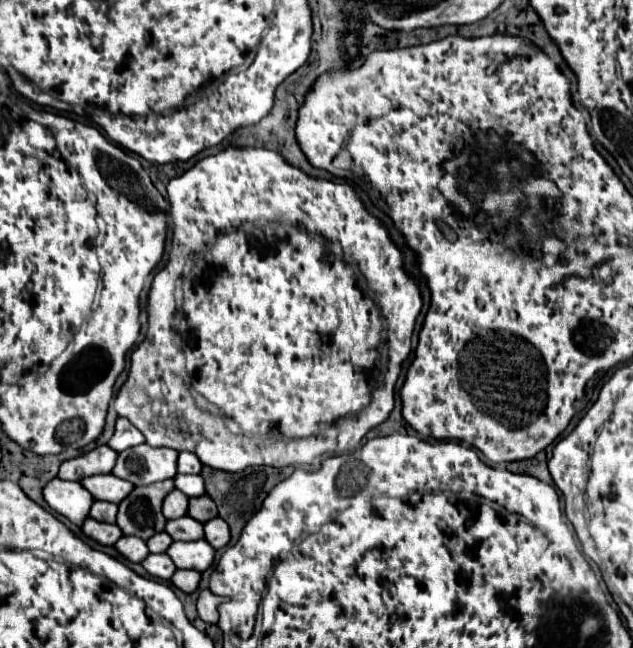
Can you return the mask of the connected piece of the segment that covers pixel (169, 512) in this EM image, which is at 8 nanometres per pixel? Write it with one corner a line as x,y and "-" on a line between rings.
174,489
174,491
164,499
162,511
164,511
164,515
166,515
168,519
184,517
184,515
188,513
188,497
186,497
182,491

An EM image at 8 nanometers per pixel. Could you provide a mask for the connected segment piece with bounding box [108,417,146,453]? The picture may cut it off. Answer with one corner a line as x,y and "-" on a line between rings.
120,417
120,419
116,421
116,431
114,431
112,439
108,441
108,445
120,453
120,451
130,449
130,447
136,447
136,445
140,445
140,443
144,443
144,441
146,441
144,435
142,435
128,419

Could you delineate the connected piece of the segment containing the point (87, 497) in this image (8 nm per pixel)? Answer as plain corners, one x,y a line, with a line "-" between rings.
60,477
52,479
44,487
46,503
66,519
76,525
82,525
90,513
94,497
78,481
64,481

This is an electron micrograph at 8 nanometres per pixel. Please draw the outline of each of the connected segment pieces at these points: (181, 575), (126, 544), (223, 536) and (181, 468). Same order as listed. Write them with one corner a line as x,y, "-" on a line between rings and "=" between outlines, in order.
178,569
174,575
172,575
172,585
176,585
178,589
182,589
184,593
192,593
198,589
198,583
200,583
200,573
198,571
192,571
192,569
=
124,535
124,537
120,537
118,543
116,543
116,549
118,549
126,559
130,559
130,561
134,561
134,563
144,561
146,555
150,553
146,541
140,539
140,537
134,537
134,535
=
214,517
208,523
204,523
204,539
214,547
222,549
230,541
230,525
222,517
=
182,451
178,455
178,473
190,473
190,475
198,475
202,471
202,463
196,457
196,453
190,451

